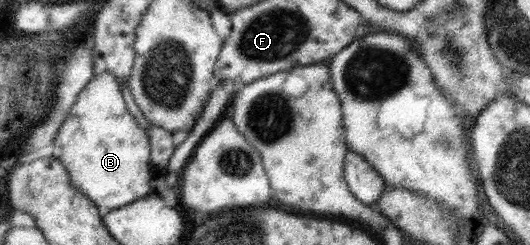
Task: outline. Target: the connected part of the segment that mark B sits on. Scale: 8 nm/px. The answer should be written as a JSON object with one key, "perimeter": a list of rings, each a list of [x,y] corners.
{"perimeter":[[[110,71],[94,75],[85,89],[81,90],[77,101],[70,109],[71,113],[59,127],[53,142],[55,149],[52,157],[61,161],[69,172],[72,186],[93,201],[102,217],[113,208],[127,206],[150,195],[154,187],[153,175],[157,171],[150,157],[150,139],[125,107],[119,87],[120,82]]]}

